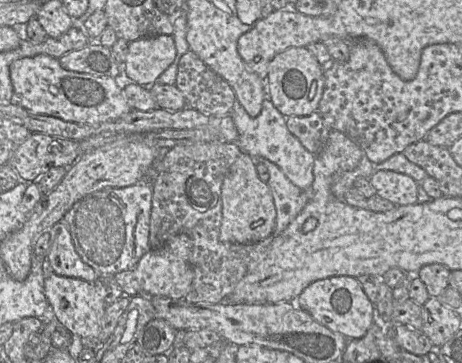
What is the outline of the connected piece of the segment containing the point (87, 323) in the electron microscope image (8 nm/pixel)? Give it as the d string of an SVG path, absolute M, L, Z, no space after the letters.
M48 271L44 280L44 291L50 312L72 336L84 339L96 338L100 334L106 305L93 283Z

